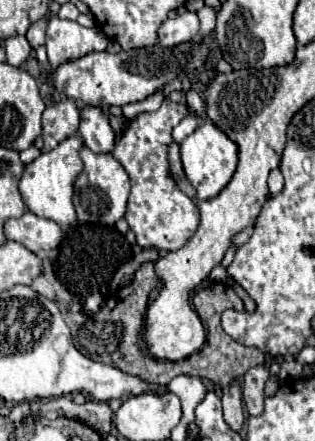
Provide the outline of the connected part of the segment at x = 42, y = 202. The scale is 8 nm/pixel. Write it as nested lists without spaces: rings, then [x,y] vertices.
[[[73,134],[65,138],[61,144],[57,144],[51,152],[43,152],[37,160],[25,166],[23,178],[19,182],[21,196],[25,200],[27,210],[41,218],[49,218],[57,222],[63,230],[69,230],[77,224],[75,208],[73,208],[73,182],[83,172],[83,162],[79,158],[79,150],[83,146],[83,138],[79,134]]]

